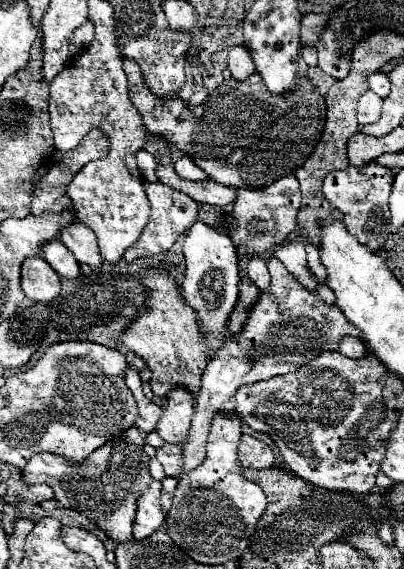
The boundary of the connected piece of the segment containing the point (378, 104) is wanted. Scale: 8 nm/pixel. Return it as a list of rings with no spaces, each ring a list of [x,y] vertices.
[[[366,90],[366,92],[360,96],[358,106],[356,106],[358,124],[360,124],[360,126],[366,126],[366,124],[376,122],[378,116],[380,116],[380,108],[382,108],[382,98],[376,96],[372,90]]]

